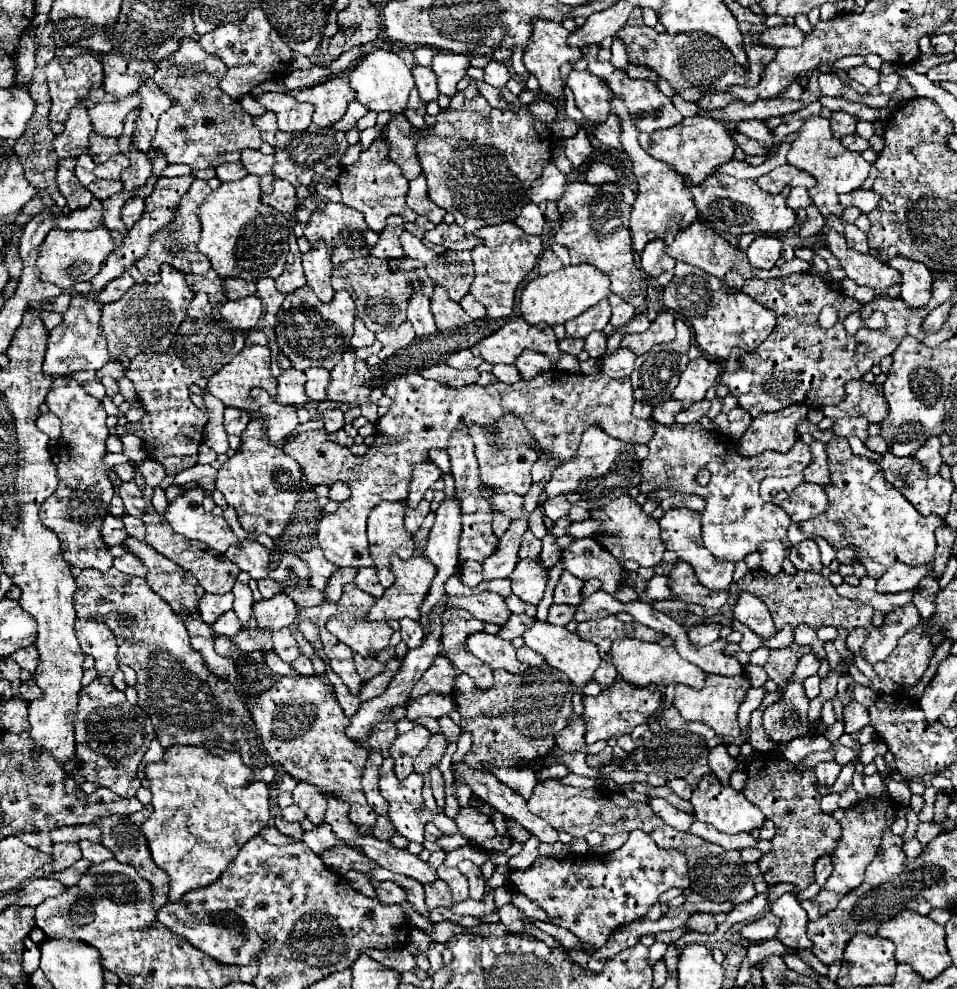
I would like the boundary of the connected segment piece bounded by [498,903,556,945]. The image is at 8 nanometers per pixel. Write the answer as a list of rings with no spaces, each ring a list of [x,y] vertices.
[[[509,903],[498,909],[498,915],[500,921],[506,926],[509,932],[515,933],[525,930],[533,936],[536,936],[536,938],[546,941],[546,943],[550,941],[550,943],[556,945],[556,940],[553,937],[546,935],[546,933],[540,931],[540,929],[538,929],[534,924],[527,922],[524,919],[524,913],[517,909],[513,904]]]

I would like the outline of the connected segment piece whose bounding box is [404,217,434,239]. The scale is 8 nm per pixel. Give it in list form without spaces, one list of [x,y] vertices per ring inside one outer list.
[[[418,217],[418,219],[416,219],[416,221],[412,221],[412,223],[404,223],[404,227],[406,227],[406,231],[410,231],[414,237],[422,239],[422,237],[424,237],[424,233],[426,233],[426,231],[430,231],[430,229],[434,227],[434,223],[432,223],[432,221],[428,221],[428,219],[424,219],[424,217]]]

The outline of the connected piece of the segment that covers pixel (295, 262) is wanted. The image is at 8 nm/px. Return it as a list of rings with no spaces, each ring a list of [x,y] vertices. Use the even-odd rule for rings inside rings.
[[[290,229],[288,245],[290,245],[290,253],[288,253],[288,259],[286,259],[286,269],[284,269],[284,273],[276,279],[276,287],[278,287],[282,293],[290,293],[290,291],[294,291],[296,287],[306,285],[306,277],[304,277],[302,265],[300,265],[302,253],[300,253],[300,249],[298,249],[294,229]]]

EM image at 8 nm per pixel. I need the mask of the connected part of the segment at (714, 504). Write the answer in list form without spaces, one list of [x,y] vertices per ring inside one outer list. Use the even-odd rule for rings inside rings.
[[[654,423],[654,435],[648,441],[648,457],[640,463],[642,481],[638,491],[642,495],[656,489],[672,489],[674,493],[694,493],[706,499],[706,509],[702,513],[702,539],[706,549],[728,561],[740,561],[748,553],[758,551],[758,545],[764,541],[784,541],[788,537],[788,527],[792,519],[774,503],[764,503],[758,487],[760,481],[768,475],[792,475],[804,471],[812,463],[812,449],[804,441],[796,439],[790,451],[776,453],[764,451],[756,457],[744,457],[738,453],[738,443],[718,431],[708,431],[700,423],[670,427]],[[700,467],[708,467],[712,479],[706,487],[698,485],[696,473]]]

